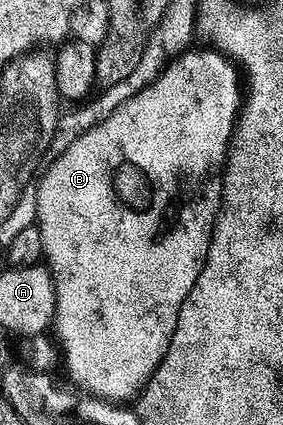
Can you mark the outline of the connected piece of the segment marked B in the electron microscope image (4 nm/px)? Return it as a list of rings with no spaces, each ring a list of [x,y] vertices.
[[[188,49],[171,60],[148,87],[129,97],[129,101],[125,101],[117,113],[105,117],[101,125],[81,133],[81,137],[77,137],[77,141],[73,141],[73,145],[69,145],[69,149],[65,149],[65,153],[61,153],[61,157],[46,168],[37,183],[36,217],[43,259],[55,281],[53,335],[65,354],[65,371],[67,367],[72,381],[83,383],[82,390],[97,399],[127,401],[130,395],[131,398],[138,396],[149,376],[157,369],[161,357],[165,357],[177,325],[177,313],[189,289],[197,285],[197,277],[207,260],[215,219],[219,215],[219,206],[223,204],[223,169],[227,165],[227,149],[231,146],[241,112],[241,75],[236,64],[226,55],[220,55],[214,49],[195,50]]]

